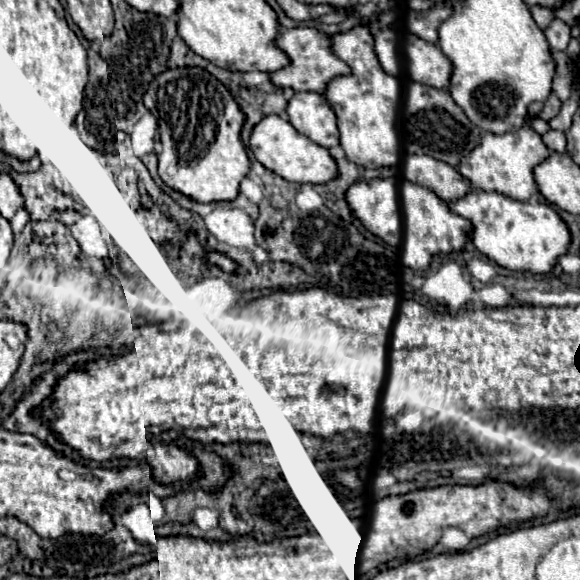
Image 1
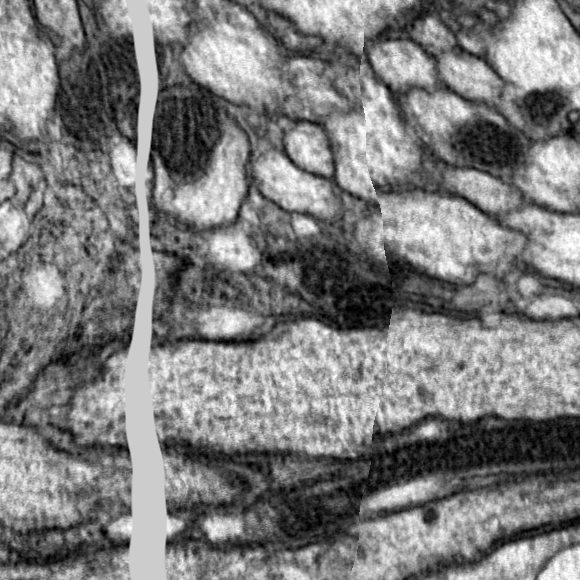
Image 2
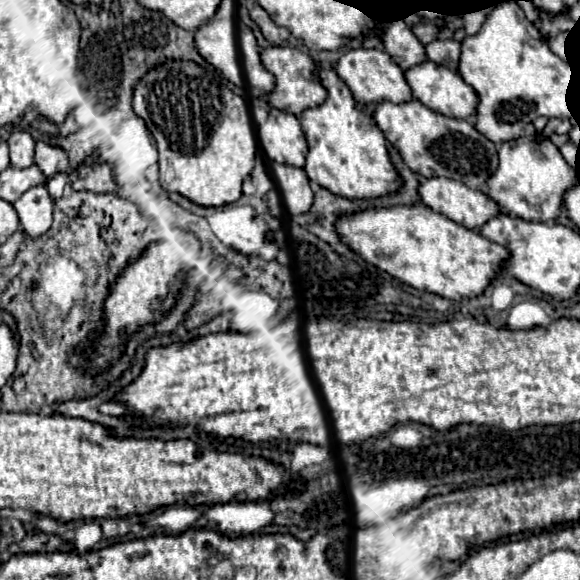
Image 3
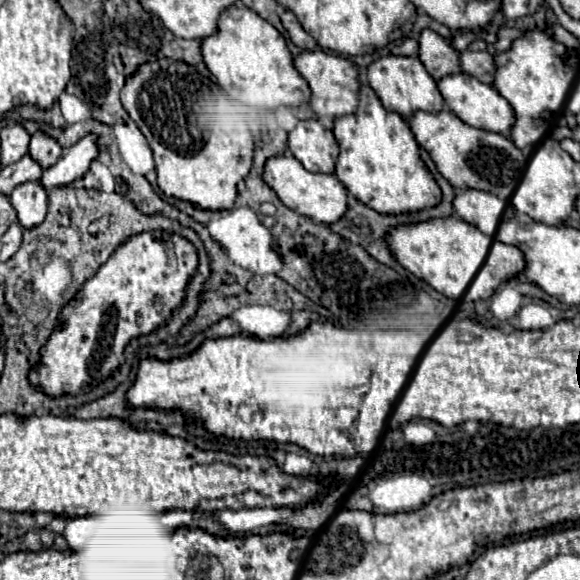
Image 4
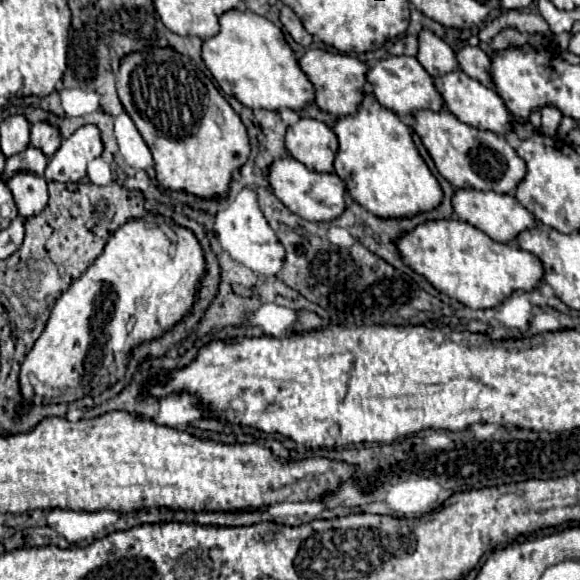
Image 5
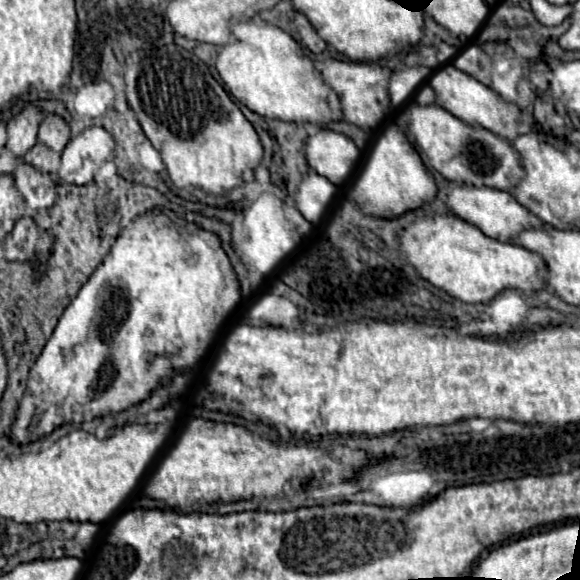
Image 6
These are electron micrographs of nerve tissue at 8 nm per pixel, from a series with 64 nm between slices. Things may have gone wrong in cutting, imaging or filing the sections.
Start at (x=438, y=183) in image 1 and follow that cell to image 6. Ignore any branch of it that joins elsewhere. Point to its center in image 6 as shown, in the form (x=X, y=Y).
(x=496, y=213)

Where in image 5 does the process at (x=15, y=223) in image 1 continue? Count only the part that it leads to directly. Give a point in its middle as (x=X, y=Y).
(x=69, y=165)

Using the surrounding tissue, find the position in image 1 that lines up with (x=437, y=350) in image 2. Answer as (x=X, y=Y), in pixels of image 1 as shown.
(x=413, y=336)

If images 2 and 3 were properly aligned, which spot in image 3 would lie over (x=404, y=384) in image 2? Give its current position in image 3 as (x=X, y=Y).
(x=372, y=392)

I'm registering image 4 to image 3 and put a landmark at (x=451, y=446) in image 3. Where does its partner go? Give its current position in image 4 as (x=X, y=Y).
(x=457, y=445)

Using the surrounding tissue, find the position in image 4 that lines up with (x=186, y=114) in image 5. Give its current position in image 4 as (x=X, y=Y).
(x=191, y=117)

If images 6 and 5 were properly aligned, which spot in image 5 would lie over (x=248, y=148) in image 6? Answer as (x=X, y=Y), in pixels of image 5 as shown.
(x=235, y=140)

